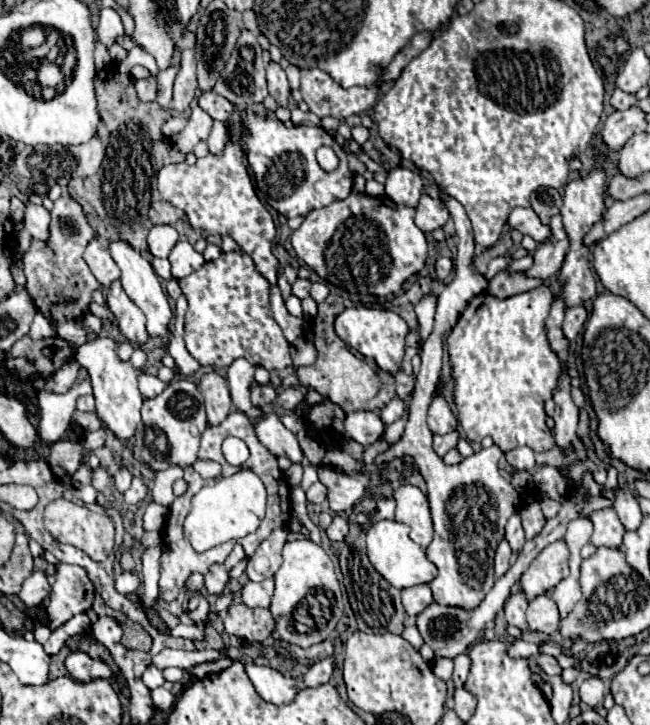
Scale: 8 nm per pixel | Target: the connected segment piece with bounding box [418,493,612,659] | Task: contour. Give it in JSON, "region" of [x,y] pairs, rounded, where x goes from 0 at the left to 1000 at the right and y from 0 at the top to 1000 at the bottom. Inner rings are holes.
{"region":[[[883,683],[880,688],[868,691],[865,694],[865,702],[858,705],[858,710],[852,716],[843,716],[834,735],[815,746],[809,746],[803,763],[797,766],[794,777],[782,785],[782,790],[769,799],[763,799],[760,810],[754,812],[754,818],[745,823],[745,829],[729,837],[729,840],[711,840],[711,837],[692,837],[692,834],[674,834],[674,832],[665,832],[658,834],[646,848],[643,848],[643,870],[646,876],[652,879],[655,890],[665,892],[668,903],[671,906],[689,906],[689,909],[698,909],[702,903],[708,901],[717,901],[717,895],[732,887],[742,876],[742,868],[760,857],[760,851],[772,843],[778,826],[785,823],[785,815],[791,810],[791,804],[800,799],[800,793],[812,785],[812,779],[818,777],[818,771],[846,749],[858,746],[858,743],[868,743],[868,735],[871,735],[871,724],[874,719],[880,716],[889,716],[889,713],[902,713],[902,710],[911,710],[914,705],[923,705],[923,702],[932,702],[932,699],[942,699],[942,688],[935,686],[908,686],[908,683]]]}

